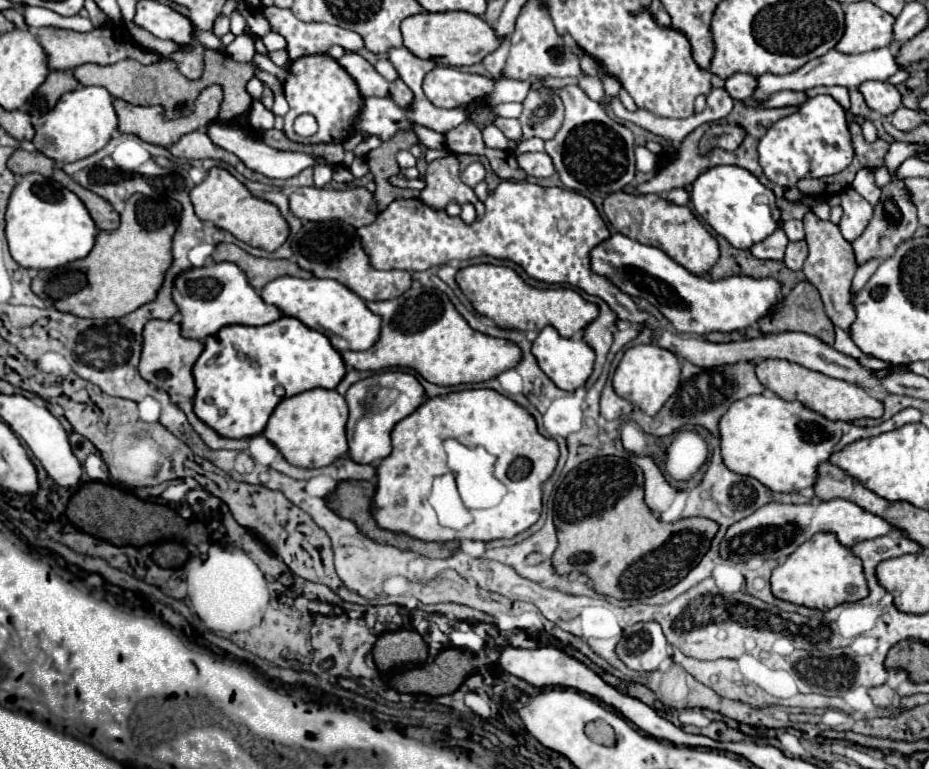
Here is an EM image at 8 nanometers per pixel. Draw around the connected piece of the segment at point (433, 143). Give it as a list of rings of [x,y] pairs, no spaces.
[[[416,126],[414,132],[418,134],[420,142],[422,142],[426,148],[438,148],[438,150],[446,148],[446,138],[444,138],[444,134],[438,134],[438,132],[428,130],[428,128],[424,128],[424,126]]]

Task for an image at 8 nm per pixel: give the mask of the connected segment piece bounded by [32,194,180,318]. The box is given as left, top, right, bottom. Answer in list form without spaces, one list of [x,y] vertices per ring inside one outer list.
[[[132,194],[126,202],[124,202],[124,210],[120,212],[120,226],[116,230],[110,230],[110,232],[104,232],[100,230],[98,236],[96,236],[96,242],[94,242],[94,248],[92,252],[86,256],[86,258],[80,258],[80,260],[74,260],[66,266],[60,266],[60,268],[52,268],[52,270],[40,270],[36,274],[36,278],[32,280],[32,292],[36,296],[40,296],[44,300],[44,294],[52,300],[52,306],[60,312],[70,312],[74,316],[80,316],[80,318],[120,318],[124,314],[130,314],[134,312],[136,308],[140,308],[142,304],[148,304],[156,298],[156,290],[162,286],[162,278],[164,278],[164,270],[168,270],[168,266],[172,264],[172,234],[176,232],[176,222],[180,218],[180,204],[176,200],[154,200],[154,198],[148,198],[144,194]]]

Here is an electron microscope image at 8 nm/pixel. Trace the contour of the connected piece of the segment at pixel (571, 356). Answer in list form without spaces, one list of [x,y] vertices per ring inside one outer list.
[[[546,326],[544,330],[540,330],[540,334],[536,336],[536,340],[532,342],[532,354],[538,362],[538,366],[542,368],[542,372],[560,388],[566,392],[574,392],[576,388],[584,386],[588,376],[592,374],[592,364],[594,364],[594,354],[592,350],[588,350],[588,346],[584,346],[582,340],[570,340],[570,338],[562,338],[552,326]]]

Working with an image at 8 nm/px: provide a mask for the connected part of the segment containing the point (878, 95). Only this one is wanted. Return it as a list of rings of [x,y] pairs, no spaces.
[[[870,80],[870,82],[862,82],[858,86],[858,90],[862,92],[866,104],[872,110],[876,110],[876,112],[880,112],[884,116],[896,112],[902,106],[900,92],[890,82],[874,82],[874,80]]]

